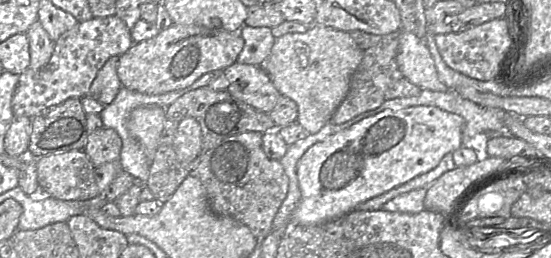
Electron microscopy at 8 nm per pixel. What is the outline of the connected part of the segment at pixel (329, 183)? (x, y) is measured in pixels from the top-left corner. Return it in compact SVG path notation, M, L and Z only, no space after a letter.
M411 106L398 110L386 109L315 143L298 161L297 178L301 198L290 222L316 225L339 218L361 203L429 172L446 154L462 146L464 126L465 120L459 115L434 106Z

